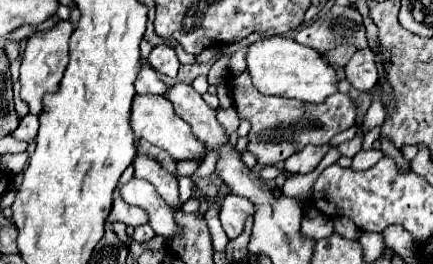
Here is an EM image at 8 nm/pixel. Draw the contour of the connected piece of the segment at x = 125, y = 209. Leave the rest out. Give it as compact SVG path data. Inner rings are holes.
M117 196L117 198L113 200L113 206L111 206L111 212L109 212L109 218L107 218L105 228L109 228L115 220L117 220L117 222L123 222L123 224L127 224L127 226L137 226L137 224L145 224L145 222L147 222L145 210L127 204L121 196Z

